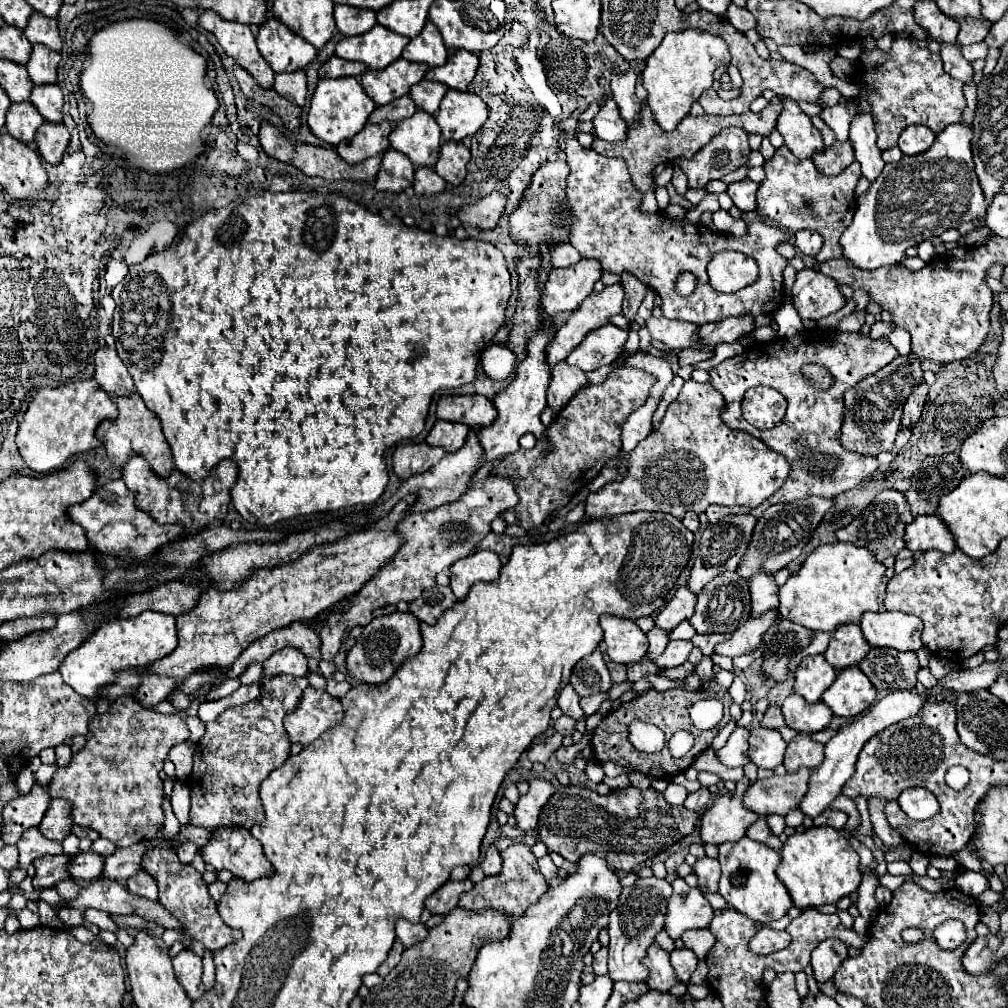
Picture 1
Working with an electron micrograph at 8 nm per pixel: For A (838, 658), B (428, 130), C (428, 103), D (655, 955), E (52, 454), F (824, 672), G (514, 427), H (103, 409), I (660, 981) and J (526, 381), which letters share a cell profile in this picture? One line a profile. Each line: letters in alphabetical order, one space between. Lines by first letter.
A
B
C
D I
E H
F
G J

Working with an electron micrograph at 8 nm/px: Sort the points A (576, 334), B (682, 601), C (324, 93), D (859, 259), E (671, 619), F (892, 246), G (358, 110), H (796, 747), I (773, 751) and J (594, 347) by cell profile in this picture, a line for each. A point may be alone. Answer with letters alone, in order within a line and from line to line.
A
B E
C G
D F
H
I
J

